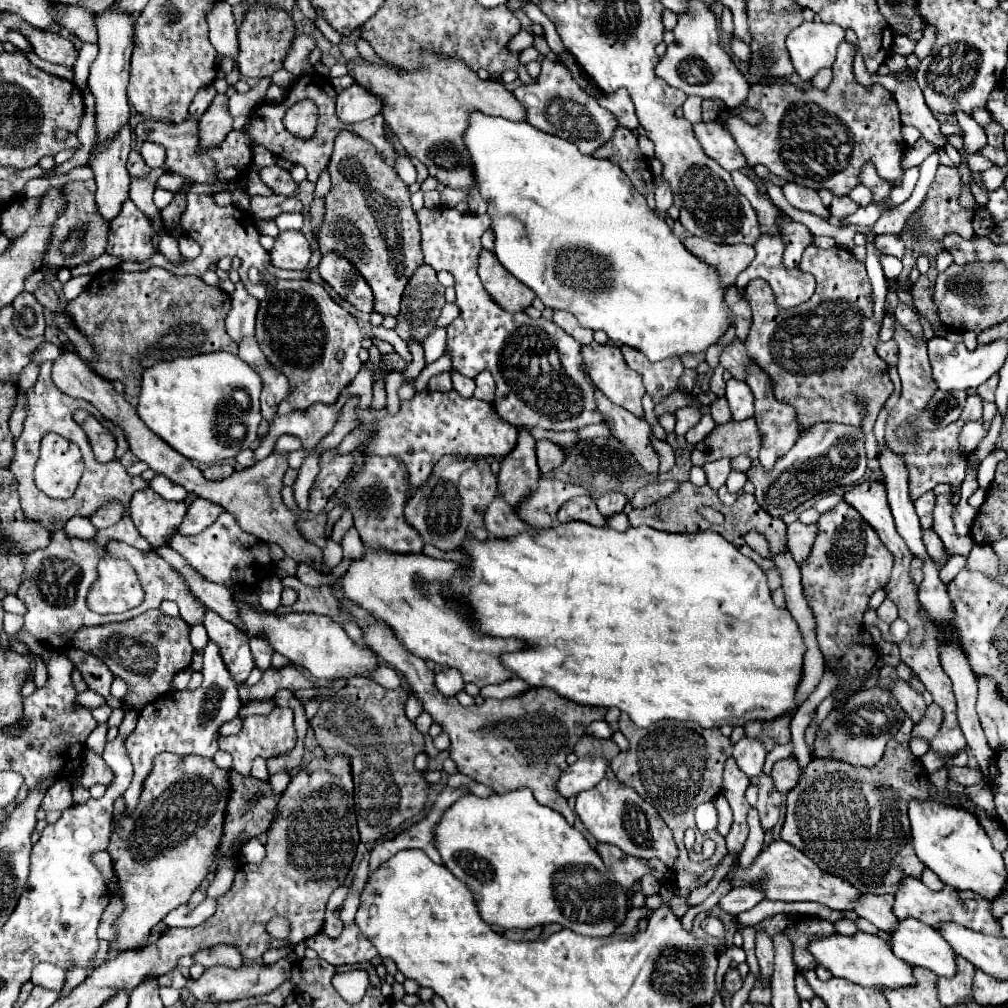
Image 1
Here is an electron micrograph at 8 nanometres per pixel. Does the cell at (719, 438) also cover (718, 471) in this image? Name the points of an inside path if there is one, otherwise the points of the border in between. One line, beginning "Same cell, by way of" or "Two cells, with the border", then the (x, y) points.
Two cells, with the border (703, 466), (706, 463), (710, 463), (710, 461), (717, 461), (718, 459), (722, 459), (722, 457), (728, 457), (728, 459), (731, 460)

